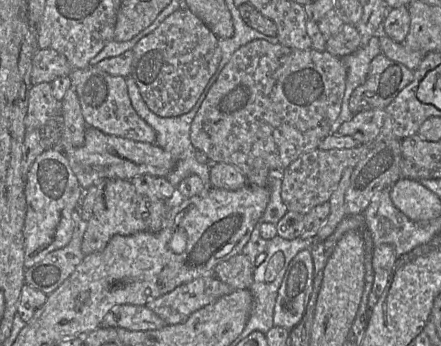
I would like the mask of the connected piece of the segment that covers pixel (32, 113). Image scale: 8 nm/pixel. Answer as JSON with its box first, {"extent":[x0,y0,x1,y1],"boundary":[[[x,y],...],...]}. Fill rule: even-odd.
{"extent":[25,83,61,129],"boundary":[[[51,83],[32,85],[28,96],[28,109],[25,117],[27,129],[41,129],[49,119],[61,114],[61,102],[52,94]]]}

